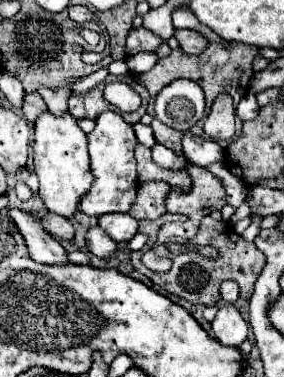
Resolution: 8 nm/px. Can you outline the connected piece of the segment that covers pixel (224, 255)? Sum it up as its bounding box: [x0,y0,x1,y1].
[130,215,266,305]

